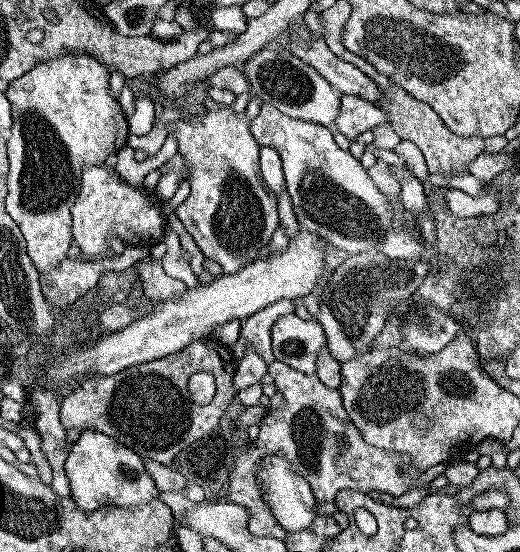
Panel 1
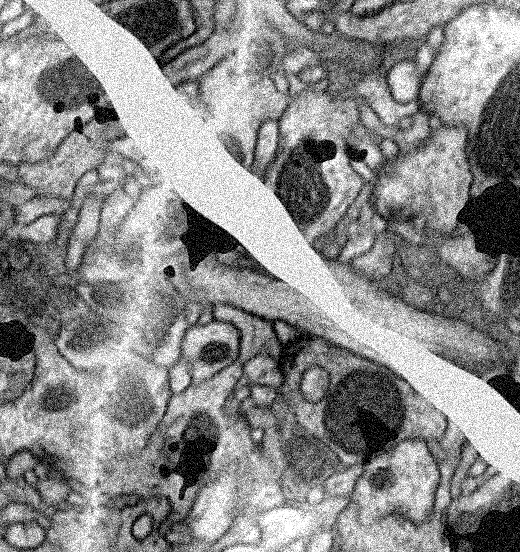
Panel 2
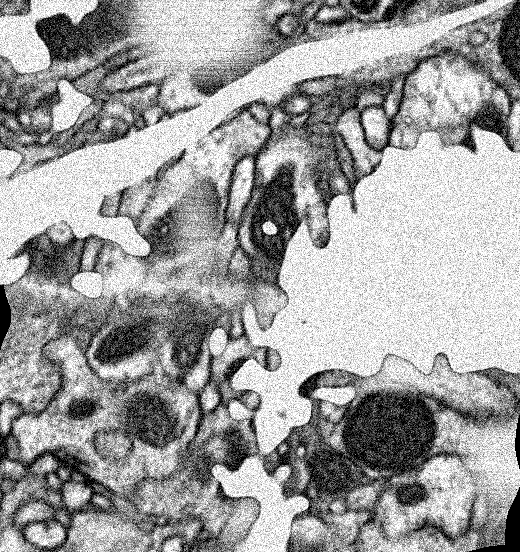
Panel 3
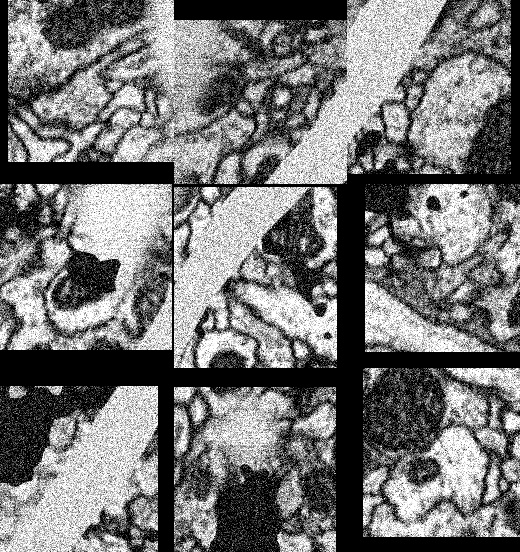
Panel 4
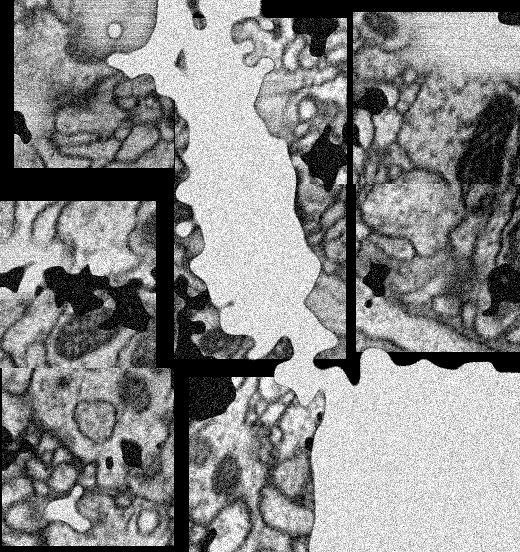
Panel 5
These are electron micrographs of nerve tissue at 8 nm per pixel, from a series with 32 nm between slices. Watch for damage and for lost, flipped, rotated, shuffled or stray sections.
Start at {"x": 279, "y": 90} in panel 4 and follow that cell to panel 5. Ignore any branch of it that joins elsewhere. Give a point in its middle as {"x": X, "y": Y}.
{"x": 307, "y": 110}

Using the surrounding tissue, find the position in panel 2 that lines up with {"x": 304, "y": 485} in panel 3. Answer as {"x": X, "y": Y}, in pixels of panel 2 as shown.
{"x": 279, "y": 473}

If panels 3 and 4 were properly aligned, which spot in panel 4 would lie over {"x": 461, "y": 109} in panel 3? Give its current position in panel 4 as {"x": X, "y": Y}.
{"x": 479, "y": 104}

